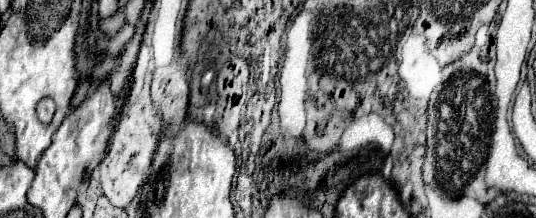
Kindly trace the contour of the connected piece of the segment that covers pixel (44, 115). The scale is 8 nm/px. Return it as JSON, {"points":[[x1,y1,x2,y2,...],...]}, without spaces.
{"points":[[43,98,36,106,38,117,43,123,49,124,54,116,56,105,51,98]]}

